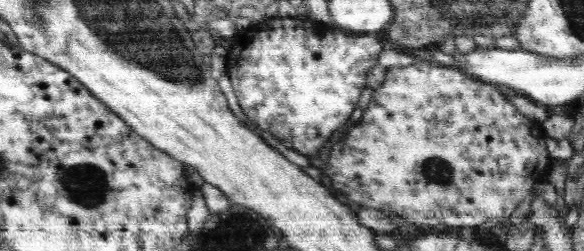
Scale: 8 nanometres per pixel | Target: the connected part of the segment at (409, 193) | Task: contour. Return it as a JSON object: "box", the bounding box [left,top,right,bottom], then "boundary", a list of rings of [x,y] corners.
{"box":[324,60,551,230],"boundary":[[[417,60],[409,66],[387,68],[385,80],[372,94],[361,120],[337,144],[332,146],[327,166],[324,168],[329,178],[333,180],[335,190],[339,190],[345,198],[357,202],[361,207],[393,213],[409,224],[428,224],[445,230],[454,226],[480,228],[507,221],[515,212],[515,208],[531,194],[534,184],[547,172],[551,156],[546,147],[546,137],[542,123],[521,114],[507,97],[497,90],[495,85],[475,80],[454,66],[445,67],[436,62]]]}

